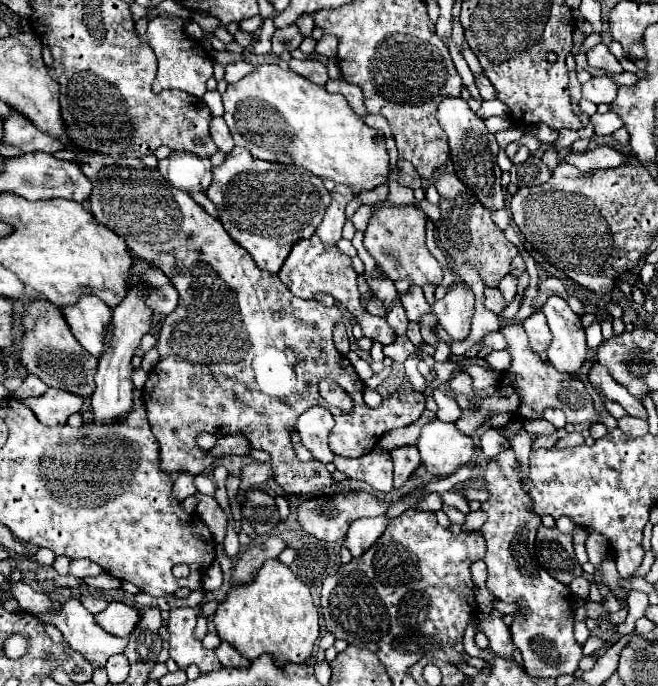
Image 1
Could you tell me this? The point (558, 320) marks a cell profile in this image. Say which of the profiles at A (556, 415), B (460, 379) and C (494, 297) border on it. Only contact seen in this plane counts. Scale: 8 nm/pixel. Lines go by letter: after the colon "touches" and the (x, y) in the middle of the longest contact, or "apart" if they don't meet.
A: apart
B: touches (558, 370)
C: apart

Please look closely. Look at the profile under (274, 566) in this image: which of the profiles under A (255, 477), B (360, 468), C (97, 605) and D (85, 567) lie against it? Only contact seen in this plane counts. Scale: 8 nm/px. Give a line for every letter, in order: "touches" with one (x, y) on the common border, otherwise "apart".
A: apart
B: apart
C: apart
D: apart

